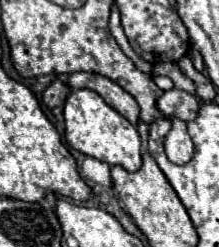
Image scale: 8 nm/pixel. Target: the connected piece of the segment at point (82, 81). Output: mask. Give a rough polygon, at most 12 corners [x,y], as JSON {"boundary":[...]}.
{"boundary":[[71,73],[67,85],[99,93],[129,123],[139,123],[137,101],[97,73]]}

